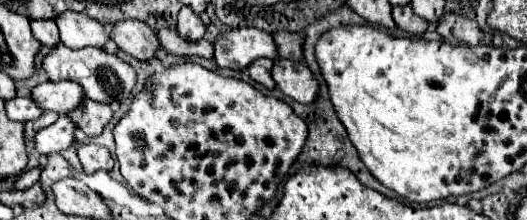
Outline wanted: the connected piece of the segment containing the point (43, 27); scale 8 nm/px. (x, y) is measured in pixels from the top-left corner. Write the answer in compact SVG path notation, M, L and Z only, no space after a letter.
M32 19L30 27L32 27L32 35L46 47L54 47L60 41L58 27L50 19Z

